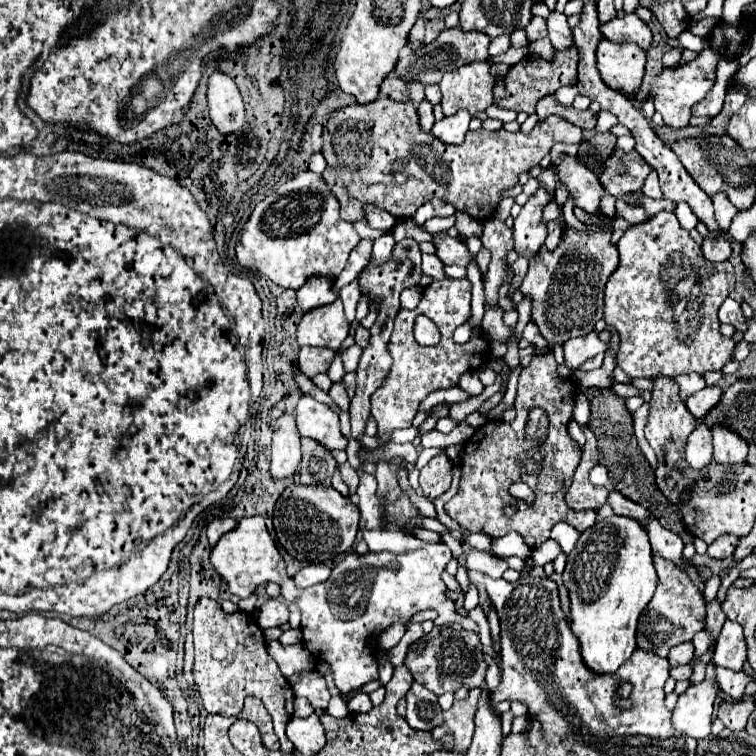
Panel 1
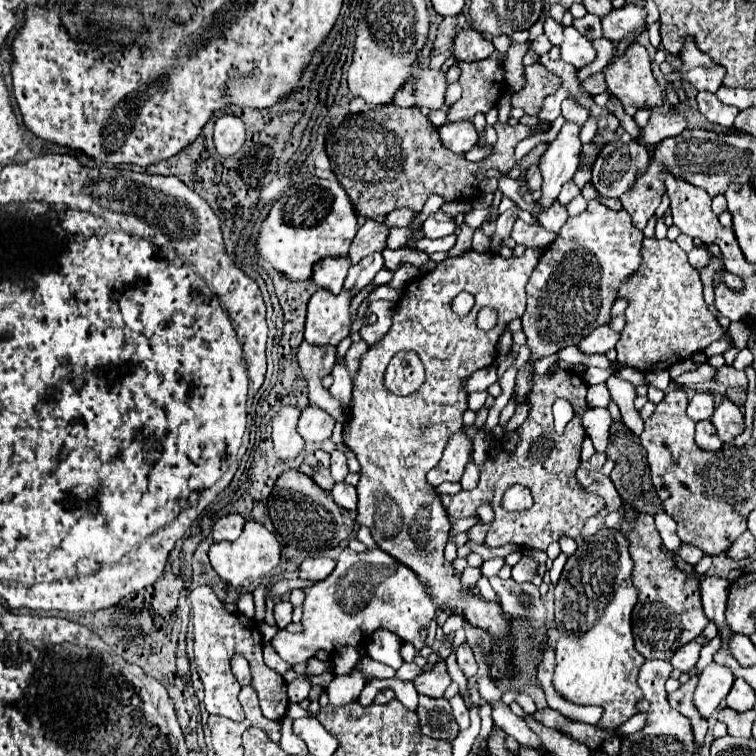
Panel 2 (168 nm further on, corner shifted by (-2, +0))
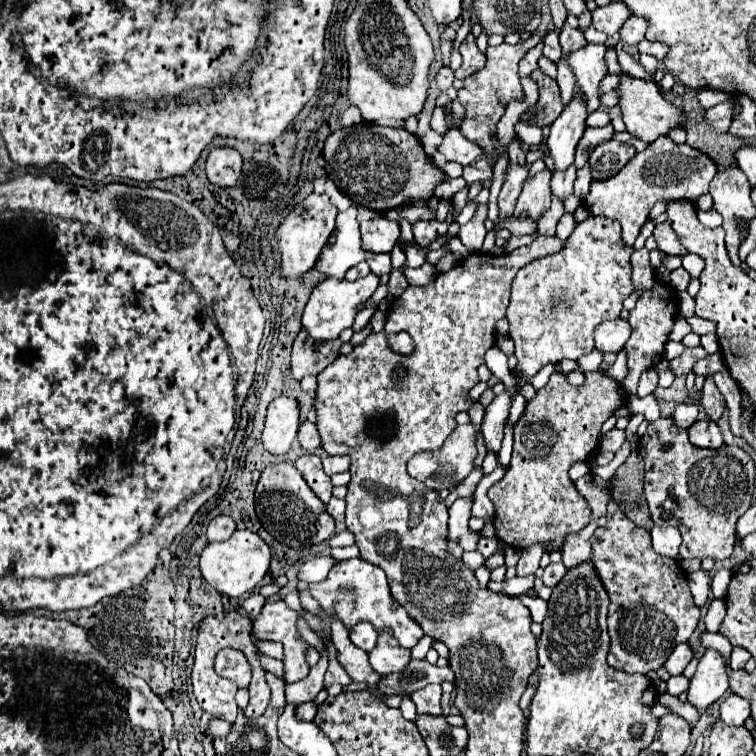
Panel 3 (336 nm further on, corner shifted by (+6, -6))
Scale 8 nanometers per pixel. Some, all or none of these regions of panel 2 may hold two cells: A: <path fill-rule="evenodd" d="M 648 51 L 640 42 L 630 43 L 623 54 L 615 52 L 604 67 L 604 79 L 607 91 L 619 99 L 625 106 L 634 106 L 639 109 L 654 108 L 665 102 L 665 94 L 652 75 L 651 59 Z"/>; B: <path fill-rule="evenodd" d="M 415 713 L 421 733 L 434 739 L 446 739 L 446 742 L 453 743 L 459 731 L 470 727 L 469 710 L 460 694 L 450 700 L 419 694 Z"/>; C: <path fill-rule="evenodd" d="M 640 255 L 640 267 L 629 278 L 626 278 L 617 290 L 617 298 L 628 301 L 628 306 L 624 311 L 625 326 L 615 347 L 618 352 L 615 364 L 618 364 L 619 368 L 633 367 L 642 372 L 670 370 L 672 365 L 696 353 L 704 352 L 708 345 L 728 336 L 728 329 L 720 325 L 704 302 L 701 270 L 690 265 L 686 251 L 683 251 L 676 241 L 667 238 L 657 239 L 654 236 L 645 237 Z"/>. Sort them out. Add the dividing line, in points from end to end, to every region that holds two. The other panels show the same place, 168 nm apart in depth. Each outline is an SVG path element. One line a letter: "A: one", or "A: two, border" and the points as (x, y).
A: one
B: two, border (449, 700), (452, 716), (459, 730)
C: one

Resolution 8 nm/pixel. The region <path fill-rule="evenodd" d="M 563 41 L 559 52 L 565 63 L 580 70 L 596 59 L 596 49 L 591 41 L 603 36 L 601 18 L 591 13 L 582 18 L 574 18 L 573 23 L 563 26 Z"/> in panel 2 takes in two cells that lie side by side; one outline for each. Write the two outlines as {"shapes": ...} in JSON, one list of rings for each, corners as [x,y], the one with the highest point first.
{"shapes":[[[[591,13],[586,14],[586,16],[582,18],[574,18],[571,24],[578,32],[584,35],[586,39],[590,40],[590,42],[603,36],[601,18]]],[[[572,24],[563,26],[563,34],[559,52],[565,63],[580,70],[595,61],[597,53],[592,42],[578,32]]]]}

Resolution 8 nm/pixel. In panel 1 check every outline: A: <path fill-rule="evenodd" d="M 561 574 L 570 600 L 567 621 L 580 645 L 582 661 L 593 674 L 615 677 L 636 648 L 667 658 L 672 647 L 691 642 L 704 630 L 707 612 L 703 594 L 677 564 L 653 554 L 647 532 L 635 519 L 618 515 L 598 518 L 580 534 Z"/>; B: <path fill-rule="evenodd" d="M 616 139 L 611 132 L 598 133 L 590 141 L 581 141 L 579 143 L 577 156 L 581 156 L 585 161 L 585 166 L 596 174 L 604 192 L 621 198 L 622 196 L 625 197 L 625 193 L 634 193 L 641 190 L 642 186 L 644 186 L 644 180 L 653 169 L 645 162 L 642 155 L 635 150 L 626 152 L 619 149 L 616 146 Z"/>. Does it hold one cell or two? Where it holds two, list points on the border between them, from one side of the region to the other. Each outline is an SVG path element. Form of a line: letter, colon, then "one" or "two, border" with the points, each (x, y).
A: two, border (653, 554), (652, 561), (656, 573), (655, 589), (637, 619), (635, 631), (637, 647)
B: two, border (616, 146), (604, 160), (599, 173), (596, 175)

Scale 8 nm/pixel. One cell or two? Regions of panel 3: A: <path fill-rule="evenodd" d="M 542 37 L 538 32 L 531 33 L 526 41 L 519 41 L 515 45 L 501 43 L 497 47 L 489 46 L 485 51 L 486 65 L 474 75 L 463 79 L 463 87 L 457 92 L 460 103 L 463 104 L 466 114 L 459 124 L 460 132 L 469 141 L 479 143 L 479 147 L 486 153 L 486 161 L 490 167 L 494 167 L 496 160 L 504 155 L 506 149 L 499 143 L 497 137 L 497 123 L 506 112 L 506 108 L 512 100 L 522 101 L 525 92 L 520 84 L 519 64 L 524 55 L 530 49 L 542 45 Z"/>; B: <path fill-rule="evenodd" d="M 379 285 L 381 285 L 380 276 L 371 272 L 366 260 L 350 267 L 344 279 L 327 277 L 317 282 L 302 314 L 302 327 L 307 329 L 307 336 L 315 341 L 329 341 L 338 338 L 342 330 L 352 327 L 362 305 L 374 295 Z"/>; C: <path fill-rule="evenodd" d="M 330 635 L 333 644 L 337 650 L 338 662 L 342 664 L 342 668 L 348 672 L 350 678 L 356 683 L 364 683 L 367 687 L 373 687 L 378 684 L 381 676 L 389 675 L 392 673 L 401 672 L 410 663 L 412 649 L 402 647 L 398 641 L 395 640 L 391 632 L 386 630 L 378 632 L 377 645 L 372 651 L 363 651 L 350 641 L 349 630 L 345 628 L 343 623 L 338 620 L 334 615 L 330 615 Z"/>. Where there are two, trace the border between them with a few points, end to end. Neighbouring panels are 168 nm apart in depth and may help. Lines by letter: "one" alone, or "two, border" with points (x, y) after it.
A: one
B: two, border (370, 272), (355, 280), (345, 279)
C: two, border (369, 652), (369, 662), (380, 676)

